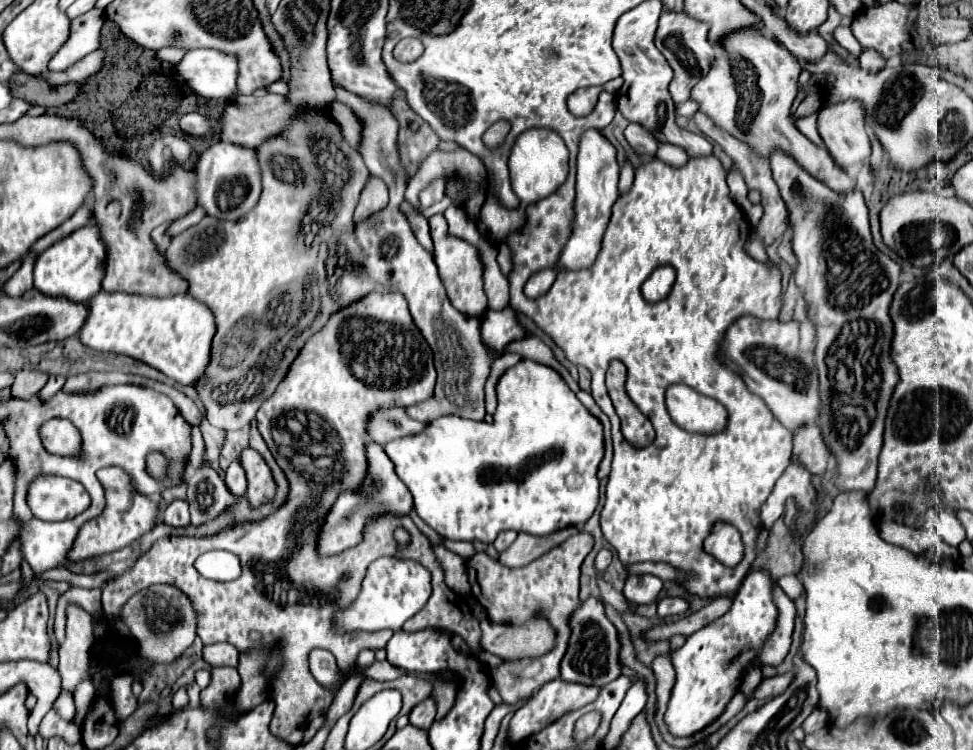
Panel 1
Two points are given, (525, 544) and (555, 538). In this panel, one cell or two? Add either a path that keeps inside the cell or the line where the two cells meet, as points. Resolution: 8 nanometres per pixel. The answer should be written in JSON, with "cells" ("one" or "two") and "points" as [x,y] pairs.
{"cells":"one","points":[[540,542]]}

